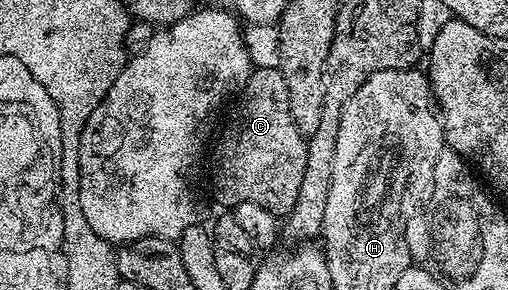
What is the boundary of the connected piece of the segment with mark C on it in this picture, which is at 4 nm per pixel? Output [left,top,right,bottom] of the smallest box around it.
[212,68,308,218]

